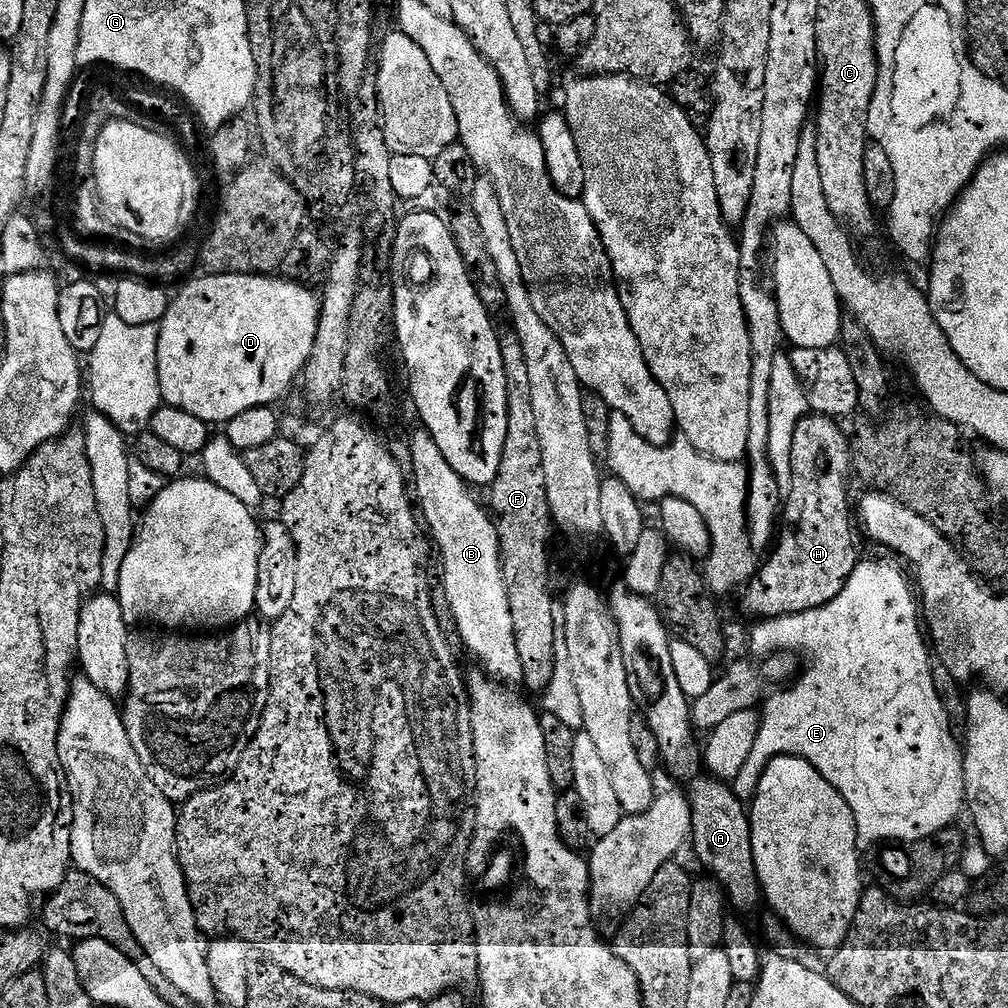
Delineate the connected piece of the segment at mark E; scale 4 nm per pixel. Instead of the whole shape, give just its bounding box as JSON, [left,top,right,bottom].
[734,559,966,845]

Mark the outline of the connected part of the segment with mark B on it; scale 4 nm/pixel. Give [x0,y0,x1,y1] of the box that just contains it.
[409,428,524,684]

